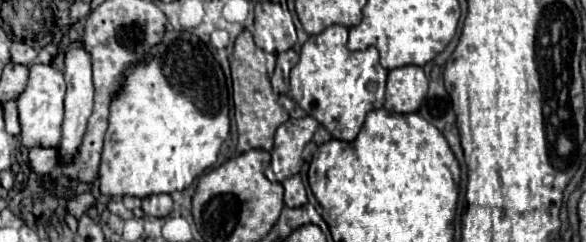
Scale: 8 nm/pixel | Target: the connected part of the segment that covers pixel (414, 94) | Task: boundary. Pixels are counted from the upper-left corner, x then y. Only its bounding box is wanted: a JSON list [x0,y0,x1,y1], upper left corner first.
[385,66,427,112]

